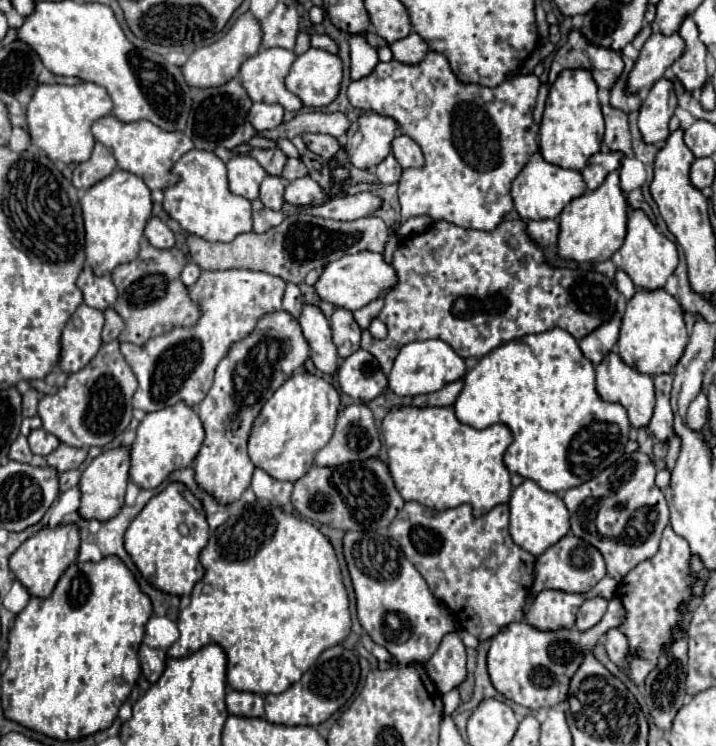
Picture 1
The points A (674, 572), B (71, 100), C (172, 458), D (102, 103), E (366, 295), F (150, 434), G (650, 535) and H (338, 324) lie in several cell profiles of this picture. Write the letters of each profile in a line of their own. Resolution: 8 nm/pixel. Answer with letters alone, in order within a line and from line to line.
A
B D
C F
E
G
H

